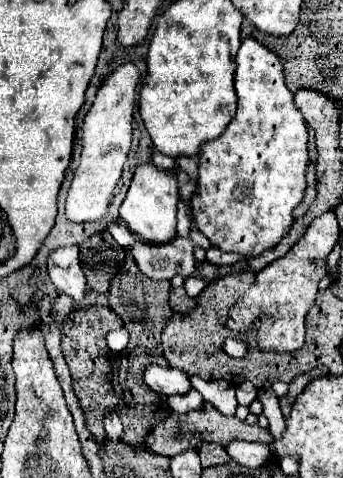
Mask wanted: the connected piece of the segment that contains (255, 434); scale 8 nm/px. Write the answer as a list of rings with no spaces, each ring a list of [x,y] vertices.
[[[204,402],[202,408],[186,412],[186,414],[170,414],[166,420],[162,420],[160,424],[156,424],[144,438],[144,444],[150,452],[154,454],[162,454],[162,456],[176,456],[180,452],[186,450],[198,450],[200,444],[204,442],[216,442],[220,446],[228,446],[230,440],[246,440],[246,442],[264,442],[270,444],[274,438],[270,434],[270,430],[262,428],[262,426],[250,426],[242,420],[238,420],[236,416],[224,416],[220,414],[210,402]]]

